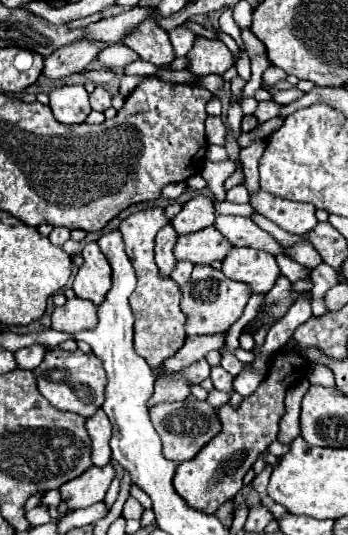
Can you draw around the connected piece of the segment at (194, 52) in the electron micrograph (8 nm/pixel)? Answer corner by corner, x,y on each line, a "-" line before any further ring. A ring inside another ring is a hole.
204,36
196,38
186,58
190,60
186,70
196,78
204,78
208,74
224,74
234,64
234,56
224,42

